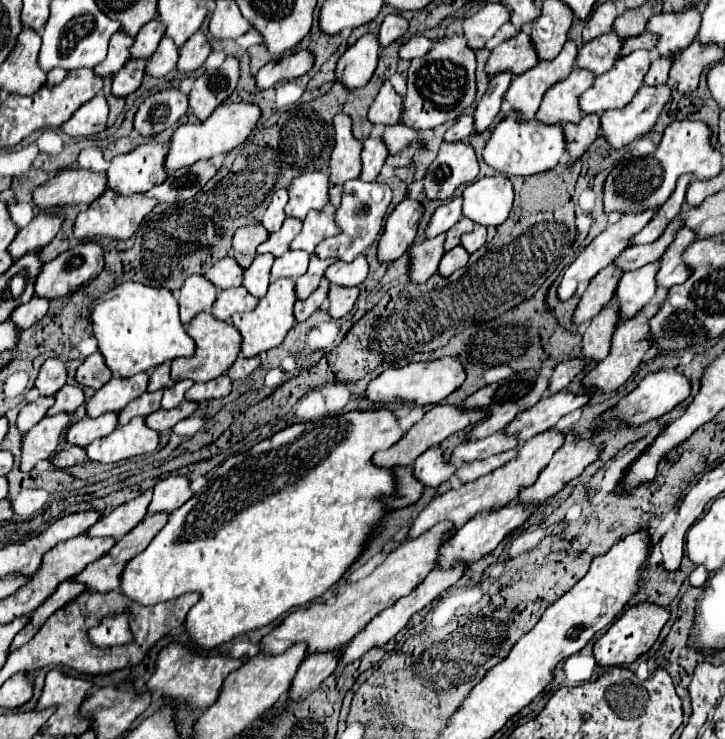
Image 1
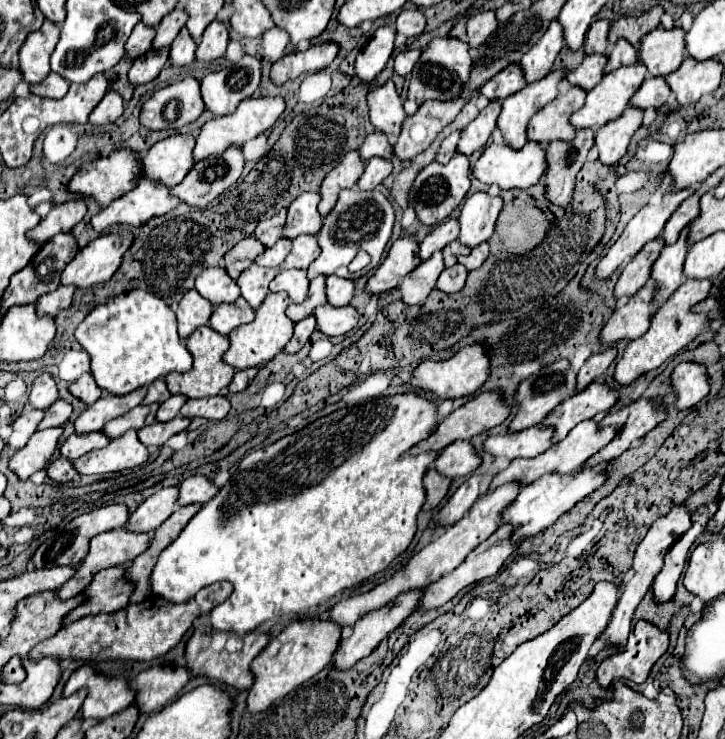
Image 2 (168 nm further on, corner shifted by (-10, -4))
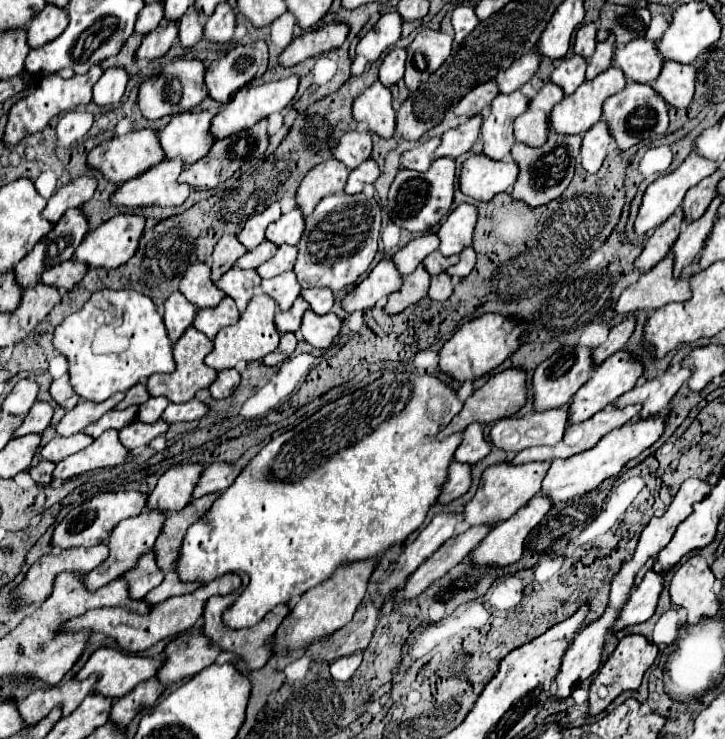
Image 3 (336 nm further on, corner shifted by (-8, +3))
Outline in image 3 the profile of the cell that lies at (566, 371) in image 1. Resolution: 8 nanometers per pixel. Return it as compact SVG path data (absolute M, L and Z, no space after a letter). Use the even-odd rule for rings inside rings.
M628 316L628 318L624 322L620 322L620 324L616 324L610 330L610 336L606 338L606 342L602 342L598 348L594 348L594 362L596 364L602 364L608 356L612 356L614 352L618 352L618 350L622 350L626 346L626 342L632 336L634 326L636 326L636 318L632 318L632 316Z

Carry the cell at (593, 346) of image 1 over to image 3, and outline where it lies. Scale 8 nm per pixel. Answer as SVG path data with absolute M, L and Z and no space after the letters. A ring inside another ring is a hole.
M668 254L652 270L648 270L648 280L646 280L646 274L642 274L636 284L628 286L622 292L616 304L616 312L620 314L630 314L636 310L654 312L668 302L690 300L692 296L690 278L696 274L696 264L698 260L688 264L680 272L682 276L674 276L674 256Z

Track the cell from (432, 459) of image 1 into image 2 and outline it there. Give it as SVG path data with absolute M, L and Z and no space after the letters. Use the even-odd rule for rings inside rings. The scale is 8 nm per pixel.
M456 441L444 447L436 459L434 459L434 469L440 471L440 475L448 479L456 477L466 477L470 475L476 467L480 465L480 457L472 449L470 441Z

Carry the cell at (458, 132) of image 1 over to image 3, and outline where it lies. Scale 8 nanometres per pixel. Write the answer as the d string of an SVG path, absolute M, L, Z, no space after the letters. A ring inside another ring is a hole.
M430 138L424 144L418 144L400 154L400 168L410 168L416 172L426 172L434 160L434 148L438 148L438 138Z

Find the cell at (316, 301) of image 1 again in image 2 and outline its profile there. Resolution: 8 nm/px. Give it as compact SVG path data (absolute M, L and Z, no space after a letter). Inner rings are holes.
M308 315L306 319L298 321L298 323L294 325L294 335L292 335L288 347L284 347L284 351L296 353L298 349L302 349L304 343L310 339L310 335L312 335L314 329L316 329L316 317L314 317L314 315Z

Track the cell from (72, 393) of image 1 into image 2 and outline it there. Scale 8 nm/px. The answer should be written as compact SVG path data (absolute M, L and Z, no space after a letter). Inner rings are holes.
M58 399L52 407L46 409L46 415L40 421L38 429L48 429L48 427L60 427L60 425L64 425L70 419L72 411L74 411L74 407L68 401Z

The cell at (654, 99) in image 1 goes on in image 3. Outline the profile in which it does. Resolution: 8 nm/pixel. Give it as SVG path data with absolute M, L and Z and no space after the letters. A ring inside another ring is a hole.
M602 120L598 124L594 124L594 128L590 128L582 136L580 156L582 156L582 168L588 174L596 174L600 170L610 144L612 144L612 140L610 140L610 134L606 132L606 124L602 124Z

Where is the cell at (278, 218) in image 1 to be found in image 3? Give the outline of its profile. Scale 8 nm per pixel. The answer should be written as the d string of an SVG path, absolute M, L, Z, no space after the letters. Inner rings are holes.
M274 202L272 206L268 206L262 214L256 214L252 218L246 220L242 232L238 234L238 240L240 244L246 248L246 250L252 250L256 248L262 240L264 240L264 230L268 228L270 222L278 220L280 218L280 204Z

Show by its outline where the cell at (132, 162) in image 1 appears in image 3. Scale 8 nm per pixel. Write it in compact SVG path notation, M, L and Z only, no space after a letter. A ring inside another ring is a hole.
M200 110L200 112L182 112L176 114L170 124L160 130L160 144L166 152L166 158L182 156L184 166L190 162L194 164L202 156L210 152L210 146L216 138L210 134L210 122L214 112Z

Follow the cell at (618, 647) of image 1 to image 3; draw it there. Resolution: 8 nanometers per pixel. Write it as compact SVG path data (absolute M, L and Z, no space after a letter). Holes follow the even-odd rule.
M624 636L620 640L620 644L616 646L616 650L608 656L608 660L604 662L604 666L596 672L592 684L590 684L590 692L588 692L588 714L596 716L602 710L606 710L606 706L616 700L622 692L626 690L636 690L642 682L644 672L654 664L658 656L658 648L652 646L644 636Z

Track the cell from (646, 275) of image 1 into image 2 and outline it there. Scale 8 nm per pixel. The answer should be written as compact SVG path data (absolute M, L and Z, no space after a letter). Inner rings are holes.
M680 235L674 245L666 245L662 249L660 257L652 265L650 281L654 281L656 285L656 303L666 301L684 283L682 265L686 253L688 253L688 245L684 235Z

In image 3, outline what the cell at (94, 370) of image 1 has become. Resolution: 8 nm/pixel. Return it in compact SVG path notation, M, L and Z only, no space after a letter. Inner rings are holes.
M62 376L62 378L56 378L52 380L50 384L50 396L52 400L62 406L64 410L70 410L78 404L78 396L74 396L74 392L70 392L70 382L68 382L68 376Z

